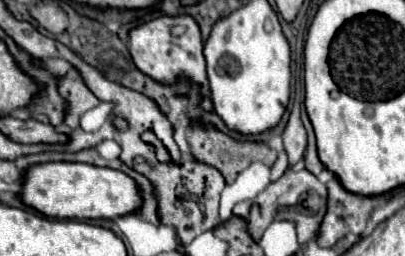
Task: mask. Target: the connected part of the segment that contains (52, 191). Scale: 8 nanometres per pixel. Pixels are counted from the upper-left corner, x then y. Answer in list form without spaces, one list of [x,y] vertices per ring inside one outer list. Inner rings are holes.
[[[37,163],[23,173],[19,199],[35,211],[57,219],[115,219],[141,205],[135,181],[121,171],[87,163]]]

